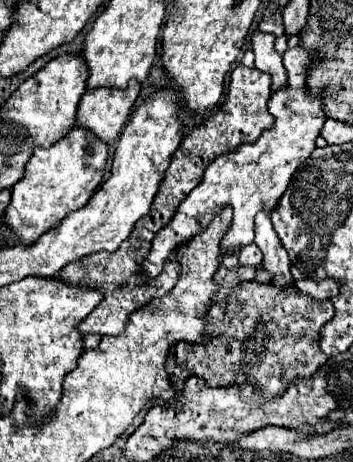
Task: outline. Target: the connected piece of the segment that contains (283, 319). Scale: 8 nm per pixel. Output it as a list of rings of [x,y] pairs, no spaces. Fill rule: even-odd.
[[[249,281],[249,283],[241,283],[237,289],[233,289],[233,293],[229,293],[229,299],[225,303],[217,303],[211,307],[211,311],[223,311],[223,317],[215,329],[215,339],[207,345],[187,345],[187,343],[179,343],[175,349],[177,361],[179,365],[185,365],[189,373],[205,379],[205,383],[209,387],[225,387],[225,385],[259,385],[259,387],[269,387],[271,391],[267,393],[267,397],[275,397],[281,393],[281,389],[287,387],[287,383],[291,383],[293,379],[309,379],[317,367],[321,367],[327,361],[327,355],[321,351],[319,347],[319,339],[321,339],[321,327],[333,319],[335,315],[335,307],[331,301],[317,301],[317,299],[309,299],[307,295],[301,295],[295,285],[291,287],[273,287],[271,283],[257,283],[257,281]],[[251,291],[255,291],[255,299]]]

